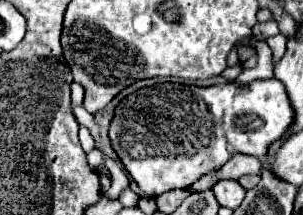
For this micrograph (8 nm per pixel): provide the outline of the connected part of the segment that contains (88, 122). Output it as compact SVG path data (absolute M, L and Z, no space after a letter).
M83 105L73 107L72 111L75 115L77 122L80 125L85 125L89 129L95 141L95 148L100 150L100 128L99 125L94 121L93 116L90 113L88 113L88 111L83 107Z

